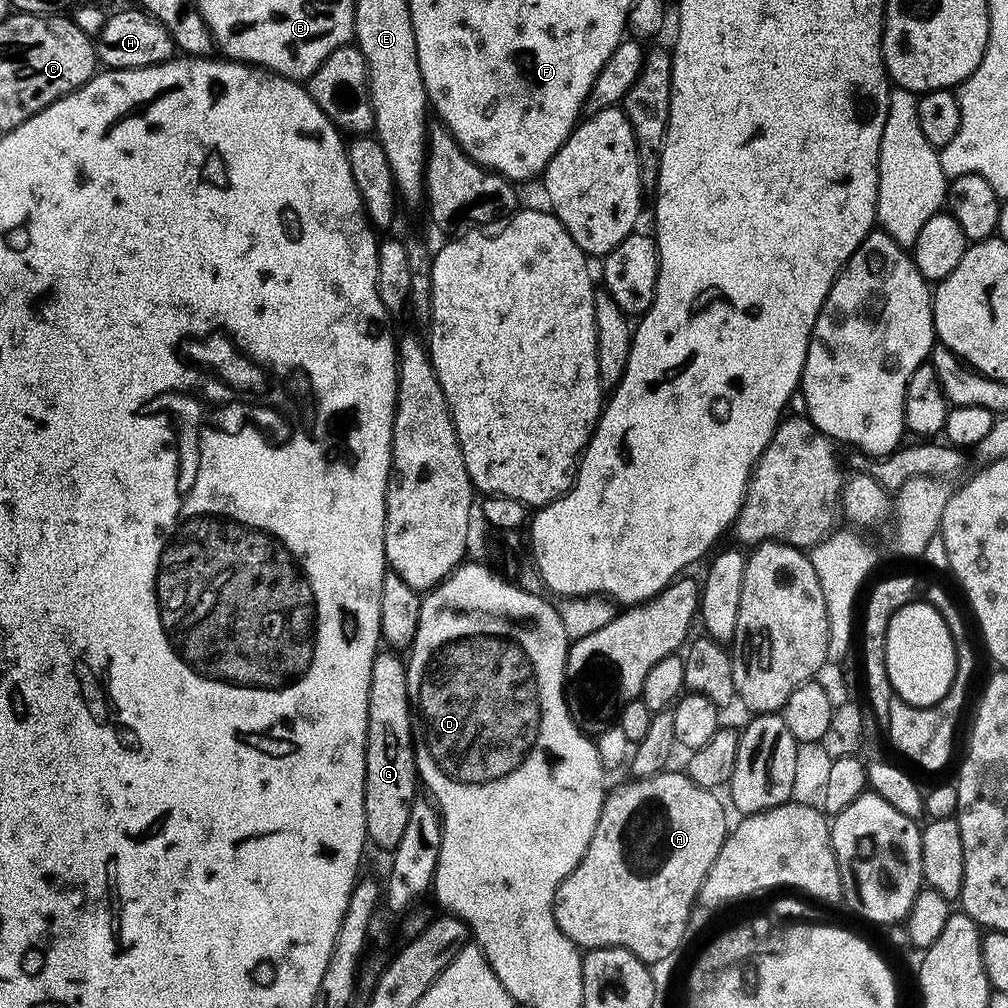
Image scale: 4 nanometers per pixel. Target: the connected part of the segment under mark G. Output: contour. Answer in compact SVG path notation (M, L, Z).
M377 651L370 670L368 699L368 749L364 779L364 817L368 840L391 850L402 842L410 806L418 799L416 755L412 749L414 713L408 697L408 666L395 651Z

